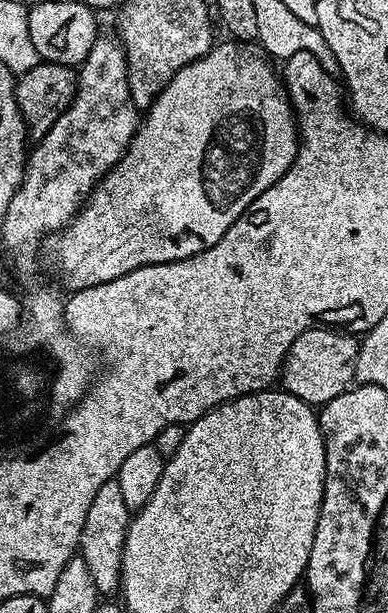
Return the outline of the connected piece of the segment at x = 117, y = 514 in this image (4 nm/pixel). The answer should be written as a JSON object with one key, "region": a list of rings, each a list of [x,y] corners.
{"region":[[[113,478],[105,481],[97,489],[93,502],[89,504],[89,513],[85,517],[85,529],[81,529],[78,554],[89,565],[93,575],[93,585],[97,585],[100,596],[111,597],[120,590],[123,577],[123,546],[127,536],[127,527],[131,523],[132,511],[125,505],[121,487]]]}

